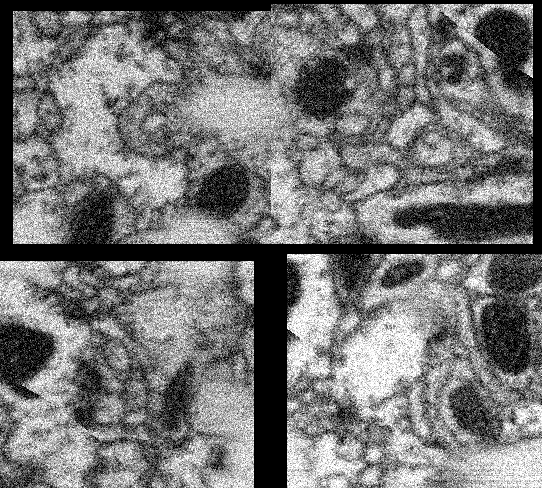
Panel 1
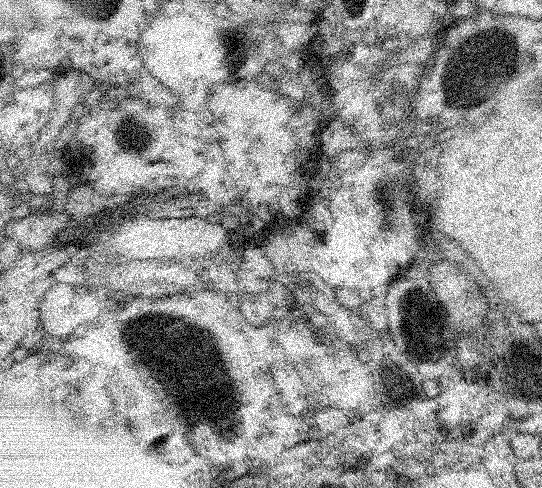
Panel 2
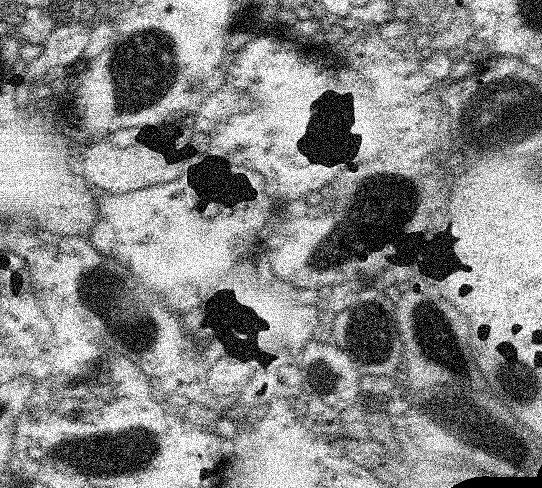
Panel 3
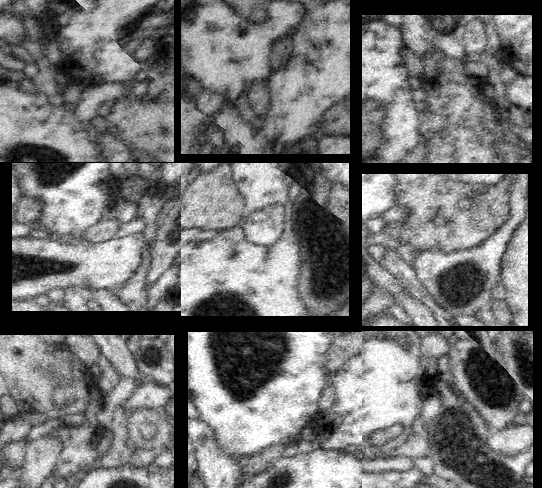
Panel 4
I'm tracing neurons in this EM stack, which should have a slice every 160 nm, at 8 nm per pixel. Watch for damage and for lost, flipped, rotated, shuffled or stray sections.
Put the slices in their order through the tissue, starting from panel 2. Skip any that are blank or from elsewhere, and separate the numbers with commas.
2, 3, 1, 4

